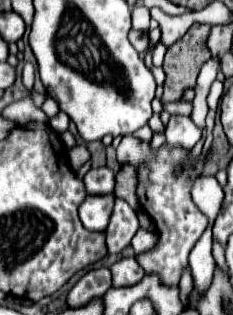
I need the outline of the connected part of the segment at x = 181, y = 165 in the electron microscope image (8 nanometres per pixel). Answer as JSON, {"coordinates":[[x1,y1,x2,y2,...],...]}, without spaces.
{"coordinates":[[126,135,116,147,118,163,134,165,138,171,138,203,152,217,158,233,158,243,150,251,136,255,136,261,148,275,158,275,168,287,176,287,180,283,182,271,188,267,188,255,208,227,208,217,194,205,190,191,194,181,202,175,210,153,212,151,208,149,202,157,190,157,188,149,180,146,170,148,166,144,153,153,150,144,144,144,134,135]]}

